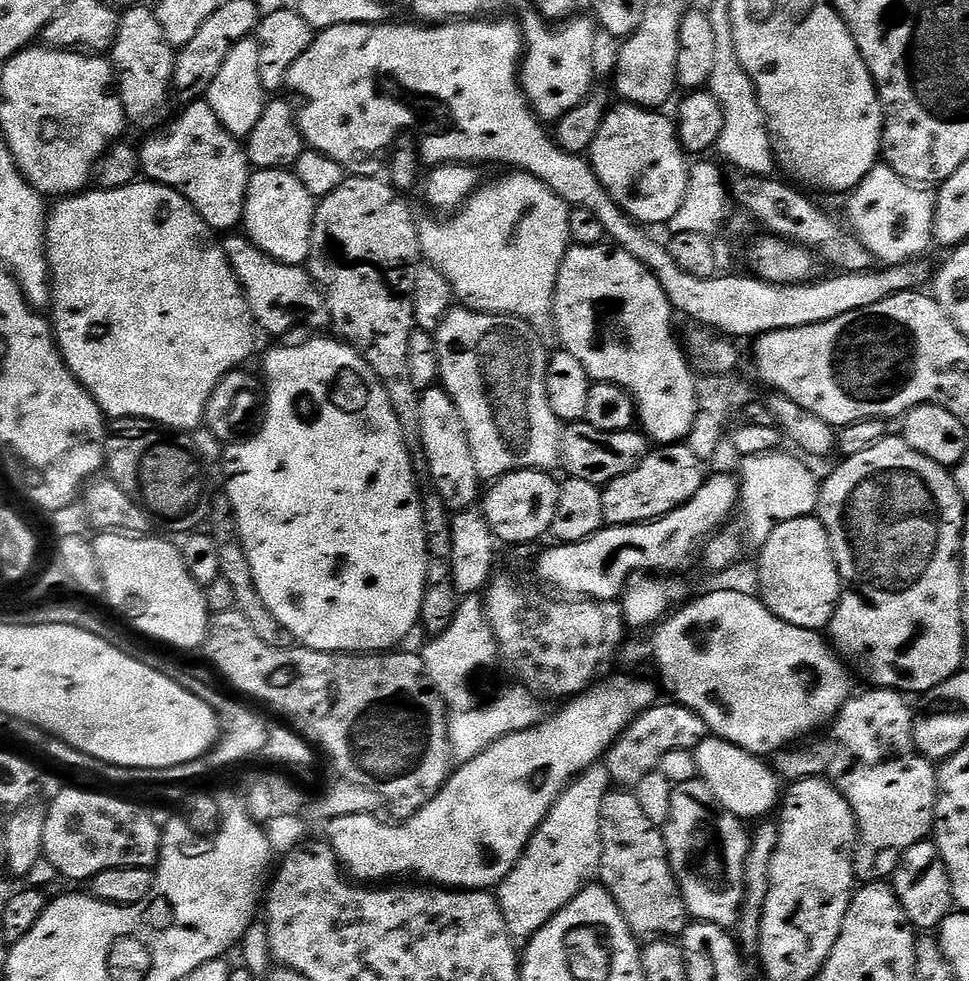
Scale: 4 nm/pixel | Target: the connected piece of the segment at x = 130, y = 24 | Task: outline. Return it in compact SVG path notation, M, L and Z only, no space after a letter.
M142 2L120 12L118 30L110 49L110 63L118 73L118 95L125 117L147 130L159 129L169 115L168 92L170 96L173 91L176 52L174 45L166 38L166 30L162 30L155 11L147 8L147 3Z

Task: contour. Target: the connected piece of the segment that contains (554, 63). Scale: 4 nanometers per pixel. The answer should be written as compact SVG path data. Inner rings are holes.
M528 10L522 19L522 35L526 47L518 75L520 85L524 87L524 97L533 108L556 108L560 112L569 112L593 91L592 75L596 72L596 64L592 59L596 56L598 28L585 16L577 14L563 22L549 22L539 12Z

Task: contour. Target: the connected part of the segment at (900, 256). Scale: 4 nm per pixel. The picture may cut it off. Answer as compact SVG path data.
M877 163L876 167L866 174L866 178L862 178L860 185L852 189L847 200L849 220L847 223L851 231L871 250L873 257L881 265L909 263L913 258L921 257L918 255L927 250L928 244L933 243L932 215L936 212L935 195L927 187L914 184L911 180L904 180L887 164Z

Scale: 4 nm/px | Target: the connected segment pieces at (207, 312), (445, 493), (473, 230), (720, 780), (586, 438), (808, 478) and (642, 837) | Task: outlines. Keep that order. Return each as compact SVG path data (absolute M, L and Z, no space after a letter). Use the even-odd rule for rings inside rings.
M137 182L121 188L109 186L100 188L97 192L85 190L74 196L66 196L51 205L48 214L48 225L44 231L44 245L48 255L48 269L52 275L52 302L50 305L50 323L56 337L56 344L60 347L60 356L66 366L74 374L74 378L98 402L105 417L119 418L122 416L137 416L139 420L152 420L156 424L164 424L168 428L175 428L182 432L191 433L192 428L204 424L206 402L218 386L218 382L228 372L237 371L240 364L252 352L252 332L254 321L252 311L240 289L238 278L224 252L224 245L218 239L217 233L203 220L172 188L164 184L151 182Z
M433 386L420 393L422 444L429 462L430 478L442 494L442 502L453 513L471 509L481 499L482 482L474 470L474 454L462 426L462 418L452 401L452 395L442 386Z
M512 170L507 174L509 176L504 176L501 180L492 180L489 184L488 181L481 183L480 187L447 218L440 218L440 221L421 219L416 226L420 239L420 255L447 278L452 287L453 297L463 307L473 308L475 312L497 312L499 316L517 316L520 320L525 320L540 335L541 340L548 342L554 336L552 299L556 293L558 270L570 247L570 206L565 200L558 198L558 194L554 194L554 190L550 190L550 186L538 182L538 178L534 178L530 173L523 170Z
M709 734L694 750L696 775L704 784L742 822L763 821L777 811L782 800L782 780L775 767L767 759L755 756L753 752L742 750L720 737Z
M568 422L560 429L560 464L568 471L567 475L601 486L634 470L634 466L638 466L649 451L650 441L640 430L607 432L594 430L594 426L583 422Z
M769 450L739 461L738 517L744 523L743 543L747 547L749 544L752 550L762 547L769 534L782 522L790 522L799 516L811 516L816 511L816 500L820 496L818 476L816 480L815 474L803 464L805 461L796 456L787 456L784 450Z
M609 790L604 793L600 815L600 837L602 838L602 858L598 880L612 895L618 910L622 910L629 928L640 938L679 937L690 923L688 908L684 905L676 875L672 873L672 867L668 861L663 831L656 828L654 822L650 822L650 818L646 818L642 806L638 806L635 791Z

